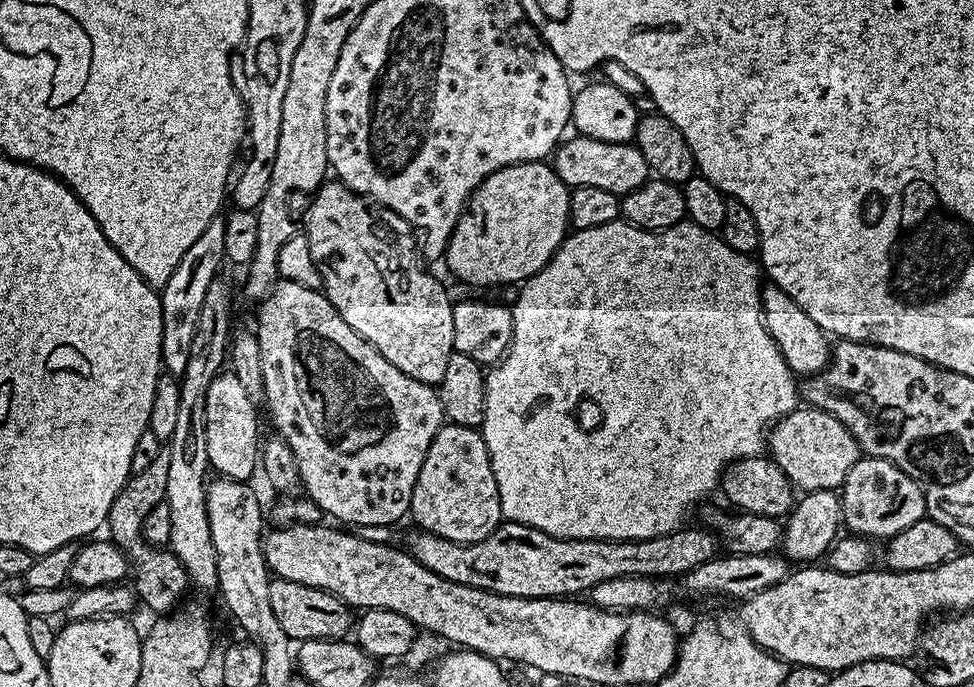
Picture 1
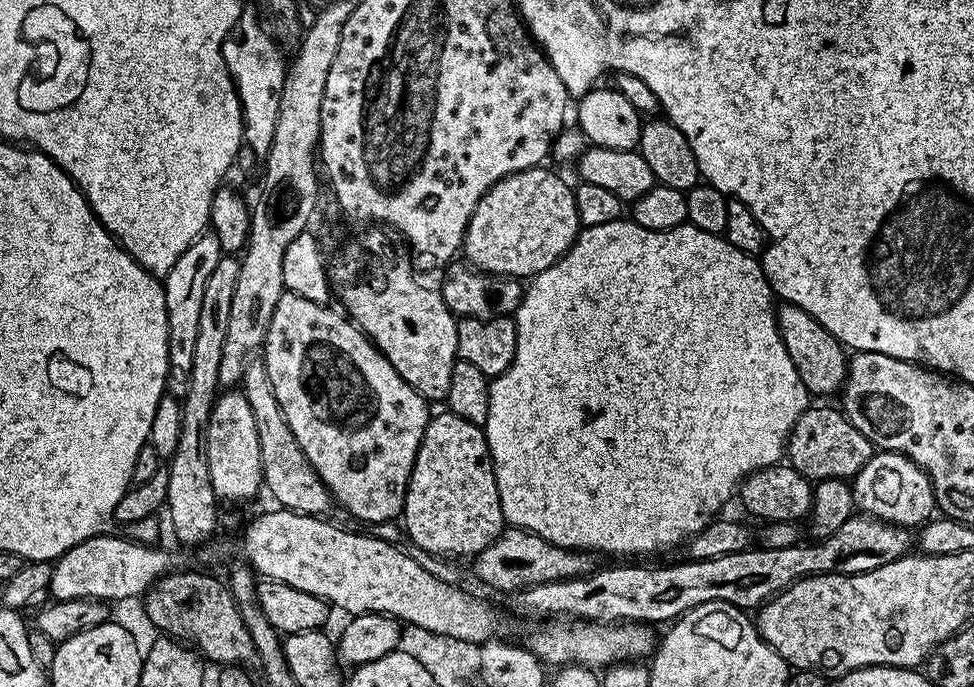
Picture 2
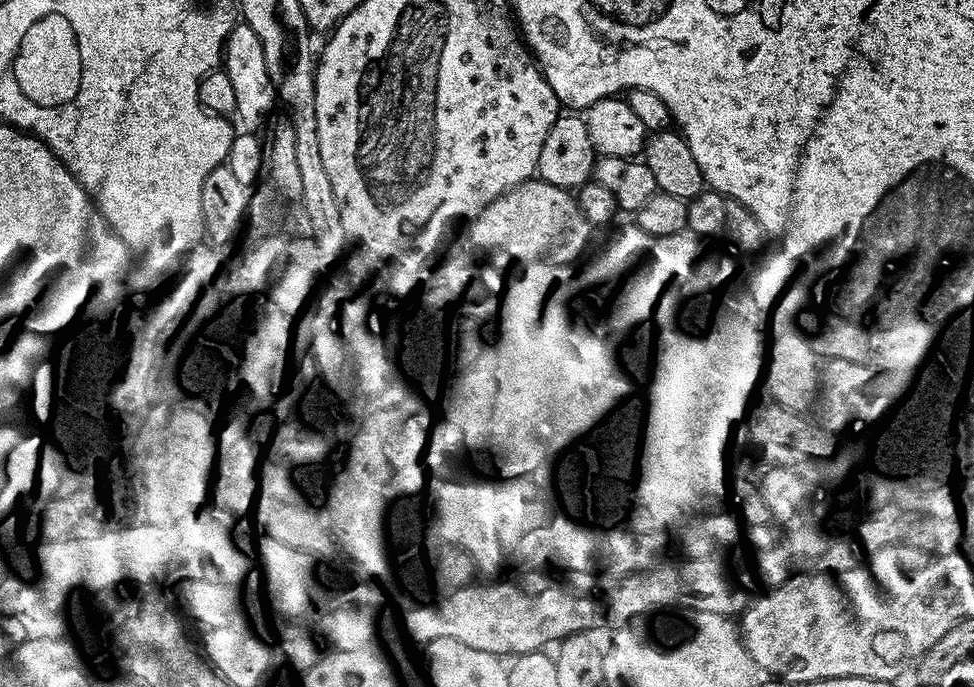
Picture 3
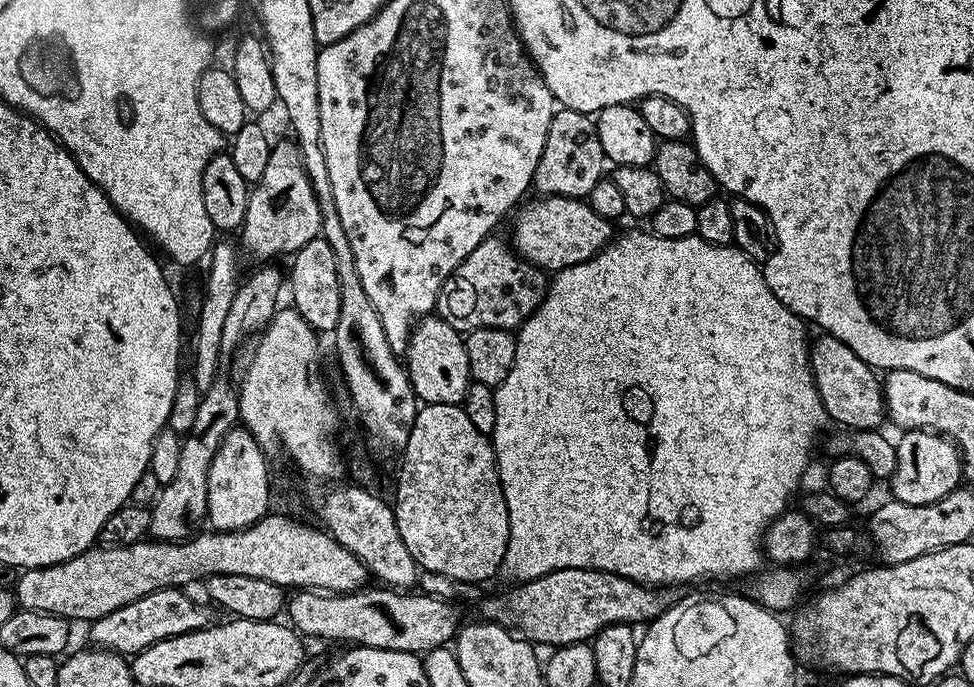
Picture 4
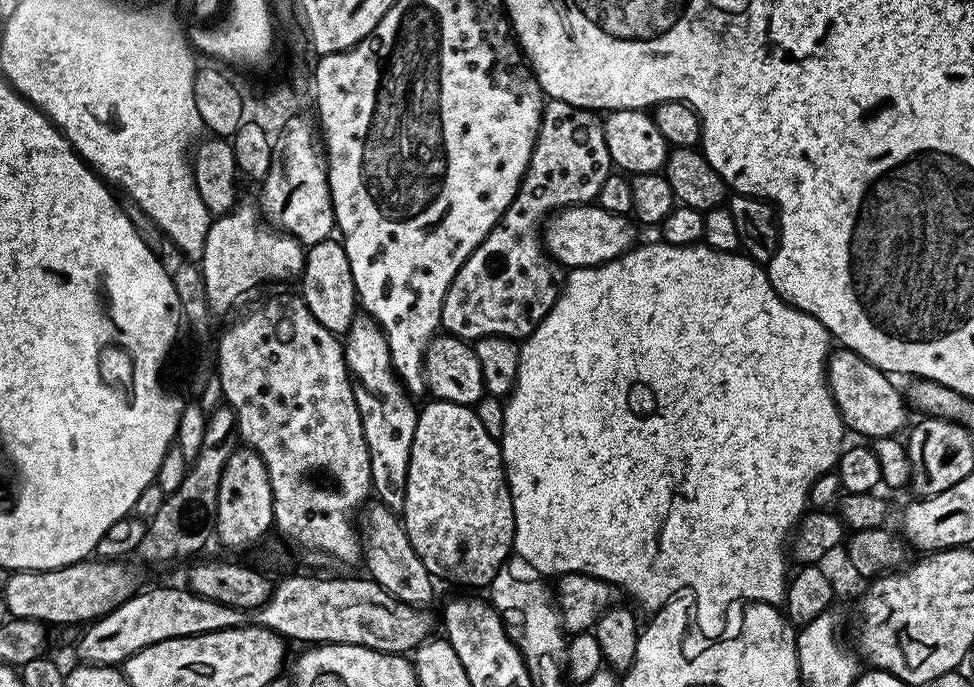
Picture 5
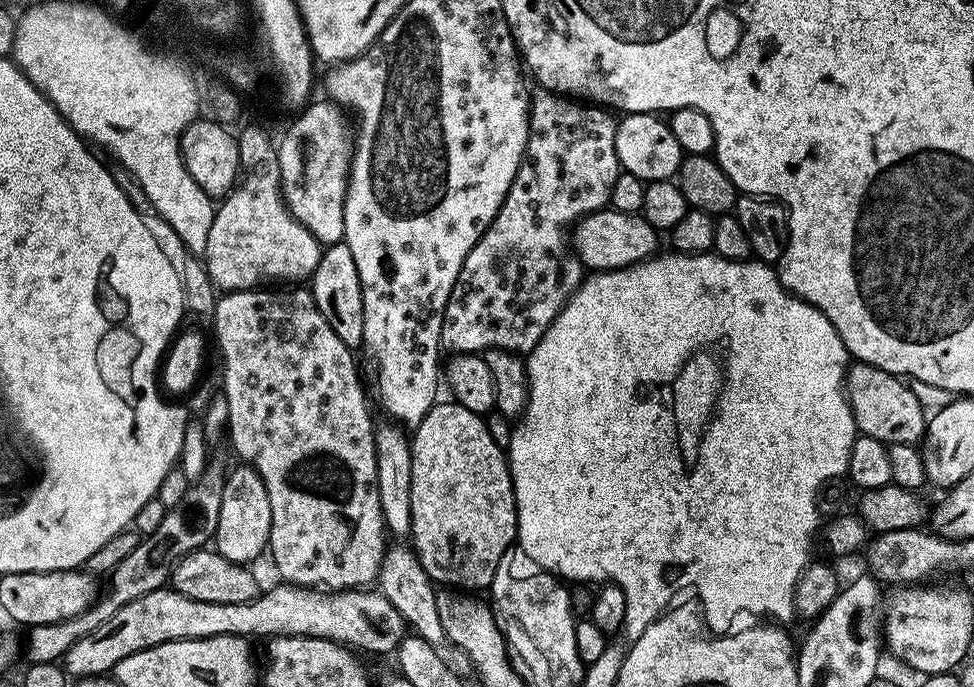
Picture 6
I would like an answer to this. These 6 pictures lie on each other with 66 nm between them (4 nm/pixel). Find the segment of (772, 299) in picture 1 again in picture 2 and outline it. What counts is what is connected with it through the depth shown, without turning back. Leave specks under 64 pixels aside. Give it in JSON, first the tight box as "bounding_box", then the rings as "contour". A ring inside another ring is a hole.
{"bounding_box":[776,303,849,397],"contour":[[[781,303],[776,308],[776,325],[786,346],[786,354],[790,354],[790,362],[794,362],[798,378],[802,378],[809,394],[816,397],[828,396],[831,392],[839,393],[848,374],[849,357],[844,345],[834,338],[834,334],[830,334],[826,326],[810,318],[810,314],[802,310],[802,306],[793,304]]]}

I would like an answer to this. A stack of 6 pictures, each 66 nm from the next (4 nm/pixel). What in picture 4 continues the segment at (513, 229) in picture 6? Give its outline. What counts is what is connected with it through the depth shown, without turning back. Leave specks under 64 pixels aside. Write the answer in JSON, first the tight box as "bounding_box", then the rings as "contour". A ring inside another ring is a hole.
{"bounding_box":[434,107,606,334],"contour":[[[561,107],[552,115],[550,134],[546,134],[546,146],[542,146],[542,158],[538,158],[538,170],[534,170],[532,188],[540,196],[575,196],[587,198],[594,190],[594,182],[604,175],[606,161],[602,142],[598,142],[596,121],[587,112]],[[493,234],[489,236],[487,240],[483,240],[478,247],[475,248],[475,250],[473,250],[472,253],[470,253],[470,255],[467,256],[455,270],[453,270],[452,276],[450,278],[446,278],[446,282],[442,286],[442,290],[436,299],[436,307],[434,309],[435,315],[440,315],[439,319],[443,321],[443,323],[455,328],[456,331],[461,334],[467,334],[474,330],[478,330],[479,328],[507,328],[509,330],[519,329],[521,324],[526,323],[530,317],[536,315],[538,306],[541,302],[543,302],[544,297],[548,294],[550,280],[546,275],[545,269],[537,268],[535,264],[532,264],[529,260],[525,260],[519,252],[514,250],[513,245],[509,243],[507,239],[504,239],[505,241],[499,240],[498,236],[499,235]]]}

